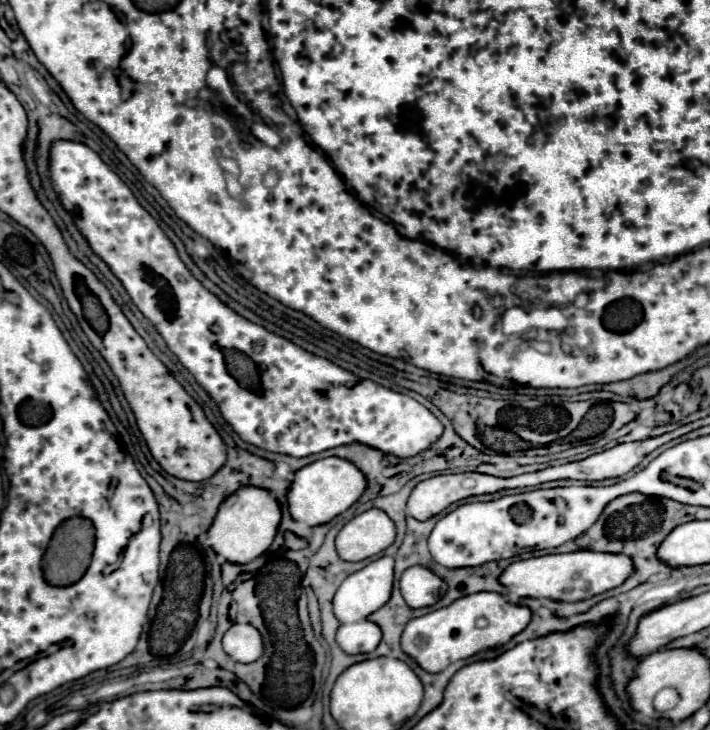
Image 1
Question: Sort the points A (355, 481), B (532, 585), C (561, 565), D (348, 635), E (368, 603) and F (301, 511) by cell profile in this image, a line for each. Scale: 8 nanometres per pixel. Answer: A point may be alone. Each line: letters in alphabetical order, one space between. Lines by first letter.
A F
B C
D
E

